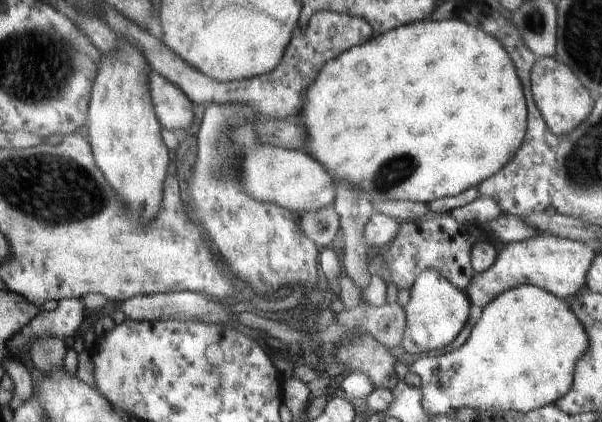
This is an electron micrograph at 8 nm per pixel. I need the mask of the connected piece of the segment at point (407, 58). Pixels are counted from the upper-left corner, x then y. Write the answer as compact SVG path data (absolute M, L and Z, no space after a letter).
M455 17L443 21L421 20L419 23L387 30L373 35L363 45L356 45L340 53L338 57L321 66L314 83L302 91L299 115L305 130L306 152L330 172L335 185L346 182L349 186L358 188L372 204L383 200L409 200L428 204L434 199L451 197L479 186L505 166L505 163L513 161L526 132L527 106L521 80L502 43L480 27L471 26Z

